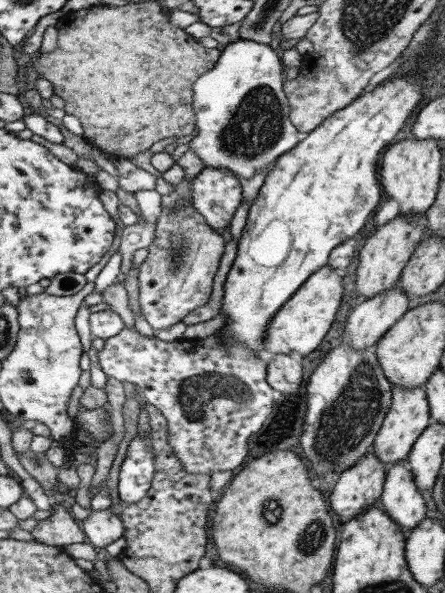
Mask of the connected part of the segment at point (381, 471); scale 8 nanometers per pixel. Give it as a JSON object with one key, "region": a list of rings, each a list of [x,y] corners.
{"region":[[[369,449],[354,466],[341,471],[327,496],[329,508],[338,516],[338,522],[344,525],[366,511],[368,506],[378,503],[387,467]]]}

